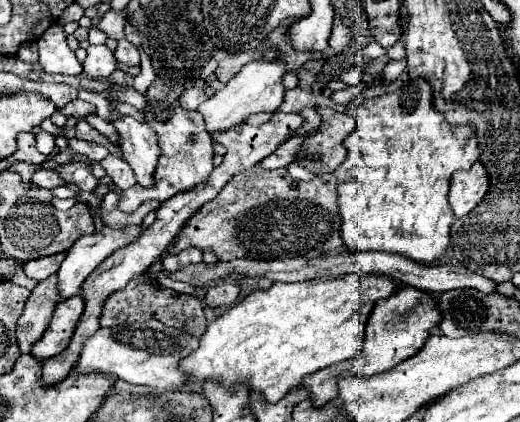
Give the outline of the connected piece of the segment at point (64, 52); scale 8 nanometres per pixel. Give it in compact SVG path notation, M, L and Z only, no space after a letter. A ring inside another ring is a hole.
M51 25L43 37L37 41L39 45L39 63L47 73L65 73L65 75L81 75L83 65L77 61L75 53L65 43L63 25Z

